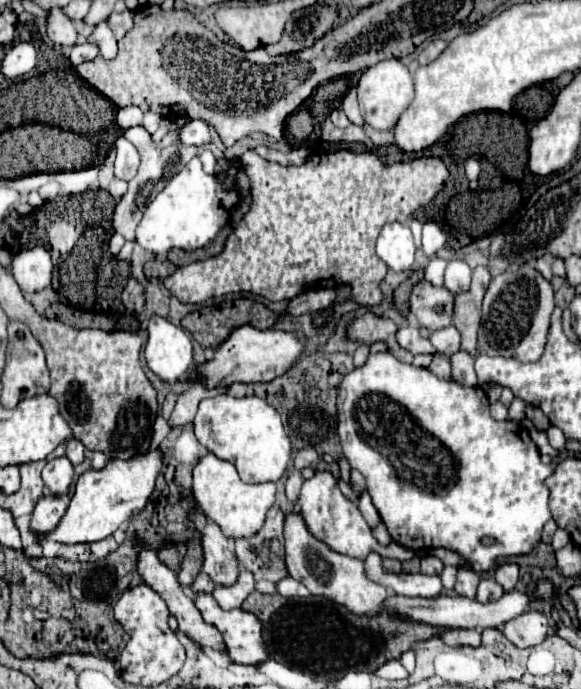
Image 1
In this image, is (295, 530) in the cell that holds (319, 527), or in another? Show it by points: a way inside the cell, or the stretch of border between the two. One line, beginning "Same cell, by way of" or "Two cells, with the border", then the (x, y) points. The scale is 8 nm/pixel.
Two cells, with the border (291, 511), (294, 514), (300, 515), (303, 523), (306, 523), (310, 534), (316, 540), (326, 544), (331, 551), (364, 561)

